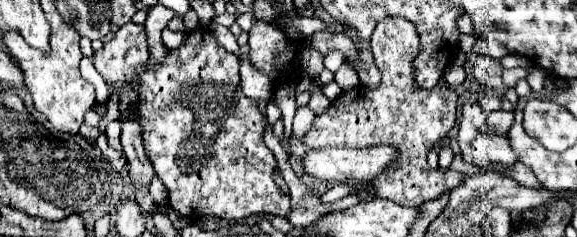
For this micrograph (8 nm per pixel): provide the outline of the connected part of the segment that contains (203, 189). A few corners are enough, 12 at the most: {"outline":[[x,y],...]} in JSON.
{"outline":[[129,22],[93,58],[137,78],[145,152],[183,218],[285,216],[239,60],[191,30],[149,66]]}

